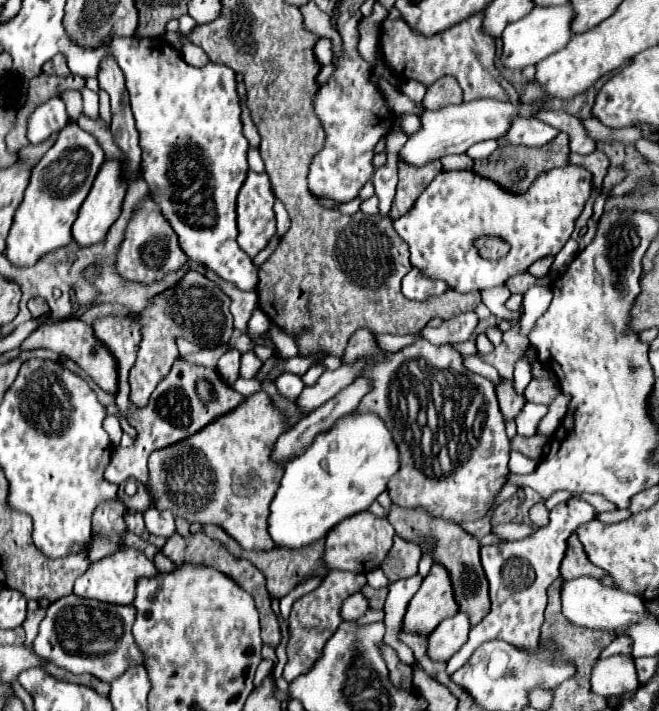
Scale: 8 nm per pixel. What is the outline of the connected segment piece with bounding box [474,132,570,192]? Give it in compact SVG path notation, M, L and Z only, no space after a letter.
M560 132L554 140L550 140L548 144L544 144L540 148L512 146L512 144L498 146L488 158L474 162L474 172L478 172L480 176L486 176L486 178L502 184L506 190L512 190L512 192L520 190L522 192L522 190L526 190L530 186L534 176L538 176L540 172L546 172L546 170L552 170L552 168L560 168L560 166L568 166L568 162L570 162L568 158L570 158L568 136Z

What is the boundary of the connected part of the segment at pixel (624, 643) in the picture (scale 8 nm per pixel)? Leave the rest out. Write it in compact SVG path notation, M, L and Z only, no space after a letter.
M626 637L614 639L608 648L602 650L600 658L608 658L608 656L612 656L612 654L628 654L630 658L634 659L632 656L631 640Z

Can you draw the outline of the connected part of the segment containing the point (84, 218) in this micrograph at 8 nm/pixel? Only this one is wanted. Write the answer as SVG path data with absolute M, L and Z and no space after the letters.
M106 160L90 188L90 194L88 198L84 200L82 208L80 208L80 214L72 226L72 238L78 246L92 246L92 244L98 244L106 238L106 232L108 228L114 224L114 220L120 216L120 208L122 208L122 200L124 200L124 194L126 194L126 180L122 180L122 168L118 168L118 160Z

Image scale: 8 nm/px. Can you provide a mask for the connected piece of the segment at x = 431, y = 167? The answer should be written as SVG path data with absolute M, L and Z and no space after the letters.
M440 160L430 162L428 166L422 168L414 168L410 164L400 164L398 166L398 188L396 188L396 198L392 202L390 208L390 218L396 220L402 214L406 214L412 204L416 202L416 198L420 196L420 192L426 190L426 180L428 184L432 182L432 178L442 170Z

